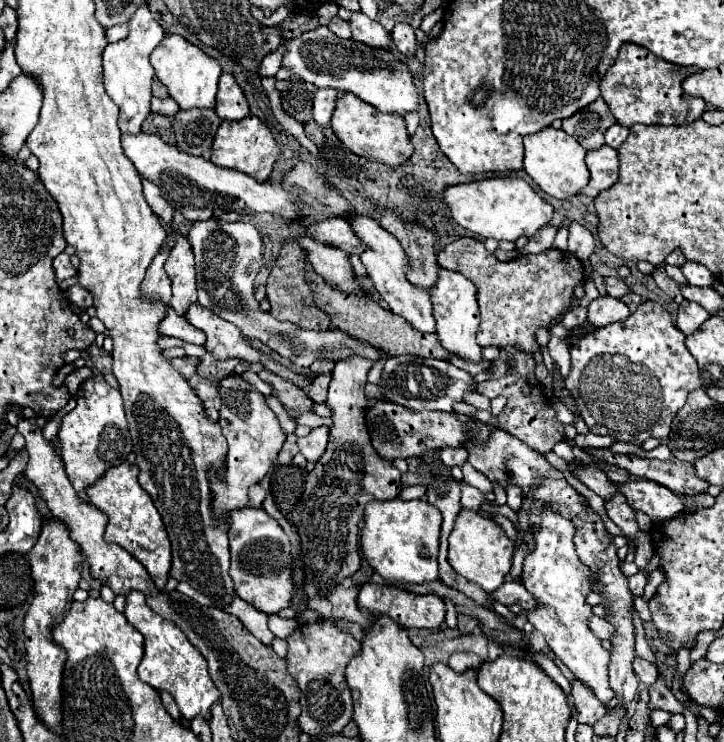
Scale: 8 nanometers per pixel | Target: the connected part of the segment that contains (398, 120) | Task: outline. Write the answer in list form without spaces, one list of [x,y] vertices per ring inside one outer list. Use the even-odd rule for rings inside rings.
[[[349,92],[339,96],[339,104],[335,106],[331,128],[335,136],[357,156],[363,156],[367,160],[381,162],[389,168],[397,168],[413,154],[413,144],[405,128],[405,120],[401,114],[383,114],[377,108],[371,108],[367,102],[359,100],[357,96],[351,96]]]

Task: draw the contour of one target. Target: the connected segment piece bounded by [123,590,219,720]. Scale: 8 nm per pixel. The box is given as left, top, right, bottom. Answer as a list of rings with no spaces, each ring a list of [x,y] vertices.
[[[131,590],[131,594],[125,596],[125,618],[143,634],[145,642],[145,654],[143,654],[143,660],[139,662],[137,666],[137,674],[139,678],[157,688],[157,690],[167,690],[181,714],[187,718],[187,720],[193,720],[195,716],[203,716],[205,720],[209,720],[211,716],[211,704],[215,704],[219,700],[219,690],[215,688],[213,680],[209,678],[209,672],[207,672],[207,662],[205,658],[201,656],[201,652],[187,640],[187,636],[171,622],[171,620],[165,620],[163,616],[155,614],[147,604],[145,604],[145,594],[143,592],[135,592]]]

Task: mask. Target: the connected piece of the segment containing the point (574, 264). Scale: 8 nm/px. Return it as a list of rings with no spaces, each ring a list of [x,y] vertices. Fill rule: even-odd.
[[[459,238],[447,244],[437,254],[437,264],[451,272],[461,272],[477,288],[477,302],[481,324],[477,330],[479,346],[519,344],[525,352],[537,352],[537,328],[547,328],[559,314],[563,314],[573,296],[573,288],[583,282],[583,266],[571,252],[545,250],[541,254],[527,254],[509,262],[499,262],[489,254],[483,242],[473,238]]]

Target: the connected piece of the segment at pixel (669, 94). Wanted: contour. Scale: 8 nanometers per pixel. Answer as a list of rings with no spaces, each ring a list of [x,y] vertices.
[[[625,44],[617,54],[615,64],[603,76],[599,90],[609,110],[613,112],[615,120],[621,126],[627,128],[633,124],[681,126],[699,120],[701,114],[705,112],[705,102],[693,100],[681,88],[681,82],[695,72],[699,72],[699,68],[667,64],[665,60],[659,60],[653,52],[647,52],[647,48],[639,48],[637,44]]]

